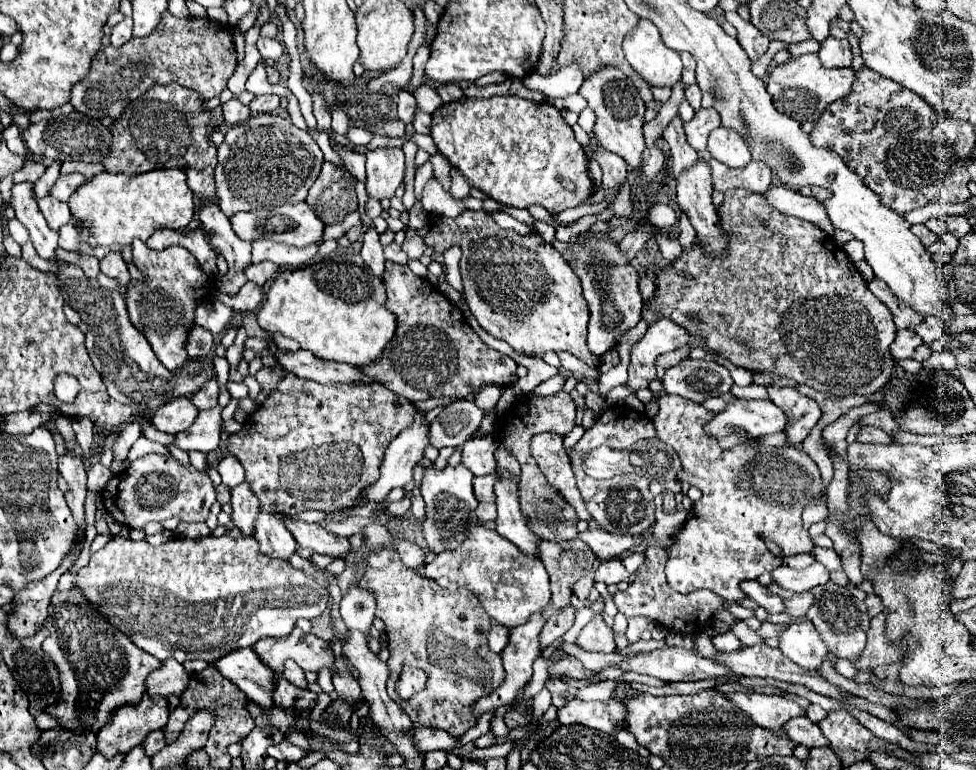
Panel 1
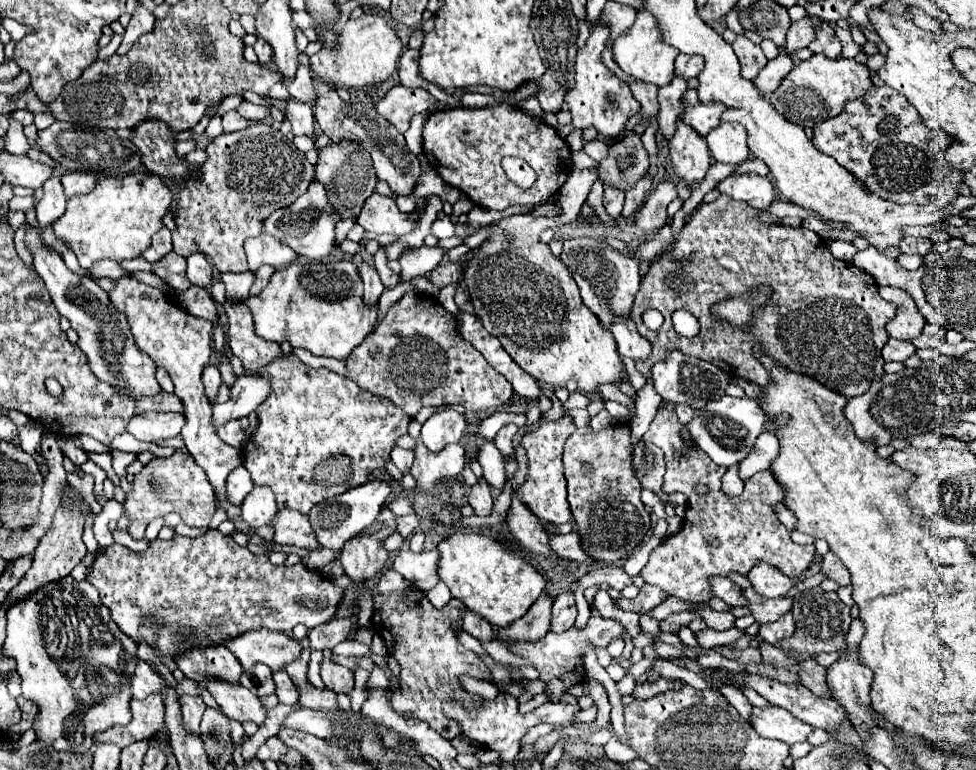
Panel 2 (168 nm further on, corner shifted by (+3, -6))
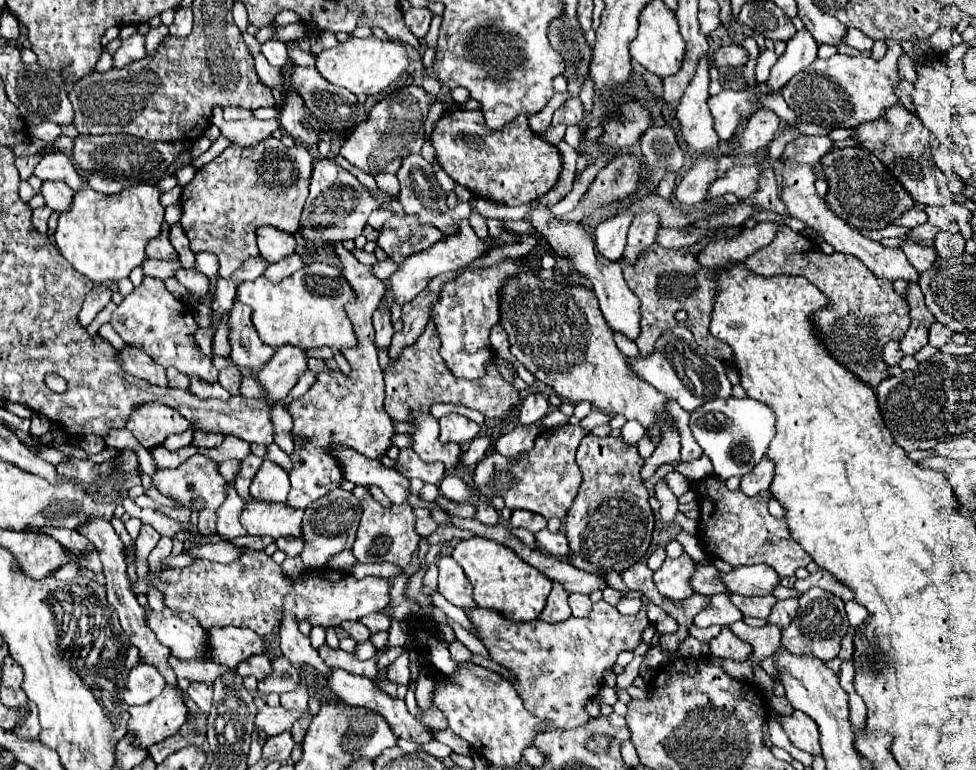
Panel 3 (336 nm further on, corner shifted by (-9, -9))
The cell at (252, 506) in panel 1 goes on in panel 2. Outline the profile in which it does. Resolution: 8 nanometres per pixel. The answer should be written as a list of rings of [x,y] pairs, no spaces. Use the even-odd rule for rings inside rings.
[[[239,465],[227,477],[227,491],[231,495],[231,503],[235,503],[235,505],[243,503],[243,499],[251,493],[251,487],[253,487],[253,479],[243,465]]]

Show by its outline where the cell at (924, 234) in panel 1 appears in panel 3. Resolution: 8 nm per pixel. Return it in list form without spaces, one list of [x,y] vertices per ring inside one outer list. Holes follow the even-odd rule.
[[[905,242],[903,252],[905,252],[907,260],[915,266],[917,272],[925,272],[927,268],[931,268],[931,264],[937,258],[933,246],[923,246],[919,242]]]

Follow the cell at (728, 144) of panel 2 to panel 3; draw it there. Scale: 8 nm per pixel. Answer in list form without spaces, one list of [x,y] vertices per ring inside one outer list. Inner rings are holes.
[[[763,108],[763,110],[755,112],[747,120],[745,128],[729,140],[731,150],[735,154],[755,154],[755,152],[767,148],[779,130],[779,122],[781,122],[779,116],[771,110]]]

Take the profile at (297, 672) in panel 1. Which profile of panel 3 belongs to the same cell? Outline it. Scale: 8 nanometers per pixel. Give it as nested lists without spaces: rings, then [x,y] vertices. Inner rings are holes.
[[[297,686],[297,690],[293,692],[281,694],[281,706],[287,710],[307,710],[307,702],[309,702],[309,694],[303,686]]]

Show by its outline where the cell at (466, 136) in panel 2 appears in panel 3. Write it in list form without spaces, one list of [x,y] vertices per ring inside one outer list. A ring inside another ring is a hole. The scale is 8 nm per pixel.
[[[449,110],[437,120],[431,144],[441,168],[457,184],[463,184],[479,198],[505,206],[521,206],[547,194],[559,182],[563,170],[561,152],[535,134],[523,116],[507,122],[503,130],[491,130],[483,122],[481,110]]]

